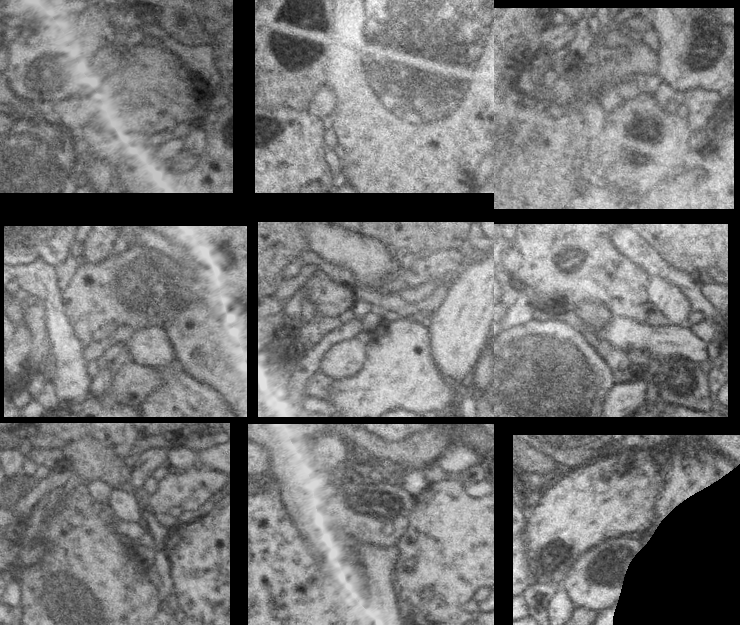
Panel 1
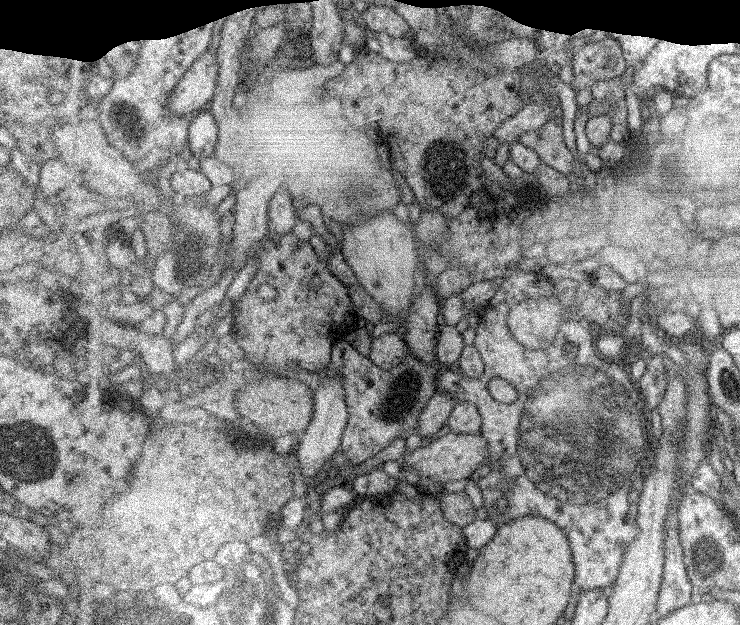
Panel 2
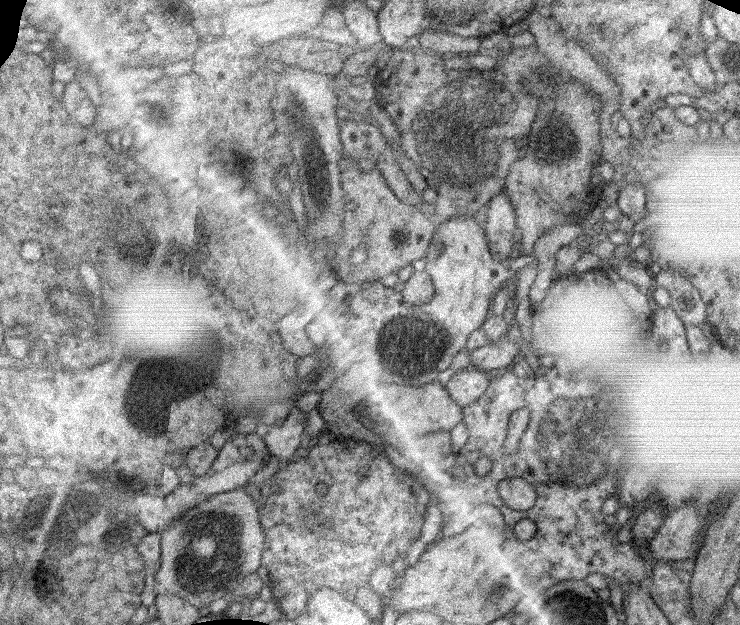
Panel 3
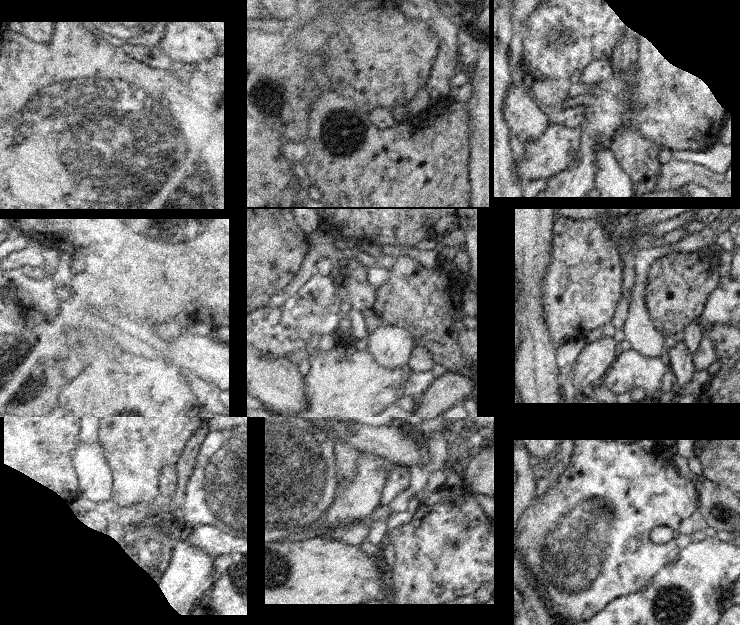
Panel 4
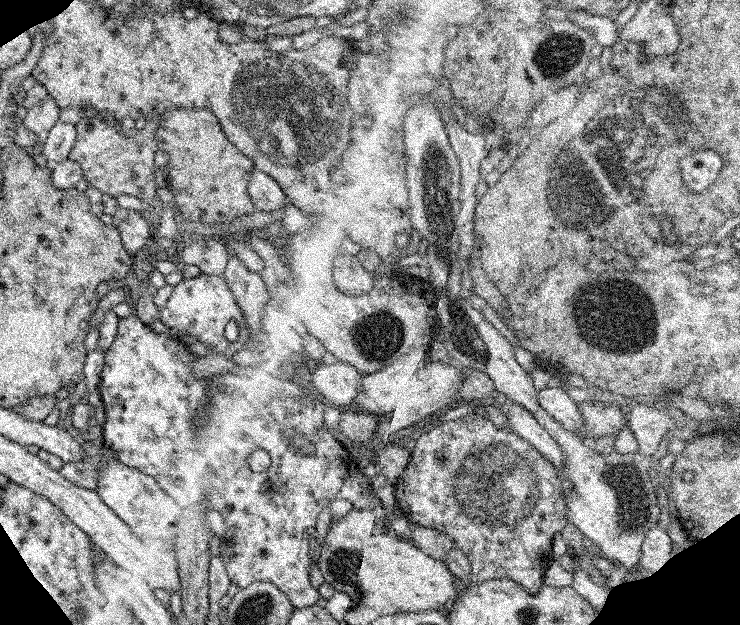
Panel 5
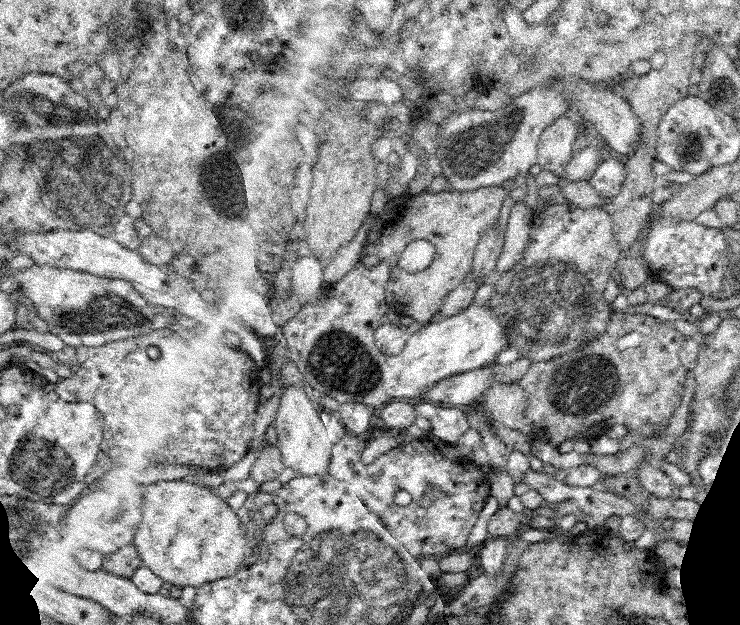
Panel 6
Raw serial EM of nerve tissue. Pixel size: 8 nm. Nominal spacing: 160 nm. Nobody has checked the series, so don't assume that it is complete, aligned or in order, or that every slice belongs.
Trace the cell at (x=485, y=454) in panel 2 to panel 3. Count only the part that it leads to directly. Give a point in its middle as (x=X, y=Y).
(x=428, y=410)

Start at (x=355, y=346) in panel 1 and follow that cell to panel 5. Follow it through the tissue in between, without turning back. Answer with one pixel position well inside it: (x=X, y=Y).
(x=350, y=279)

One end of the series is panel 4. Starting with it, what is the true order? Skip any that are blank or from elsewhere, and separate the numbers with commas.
4, 1, 5, 3, 6, 2

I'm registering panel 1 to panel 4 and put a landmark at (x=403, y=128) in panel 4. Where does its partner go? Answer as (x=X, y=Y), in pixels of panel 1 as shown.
(x=190, y=164)

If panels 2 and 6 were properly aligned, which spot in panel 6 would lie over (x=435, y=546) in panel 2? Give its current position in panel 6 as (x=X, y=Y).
(x=220, y=454)

